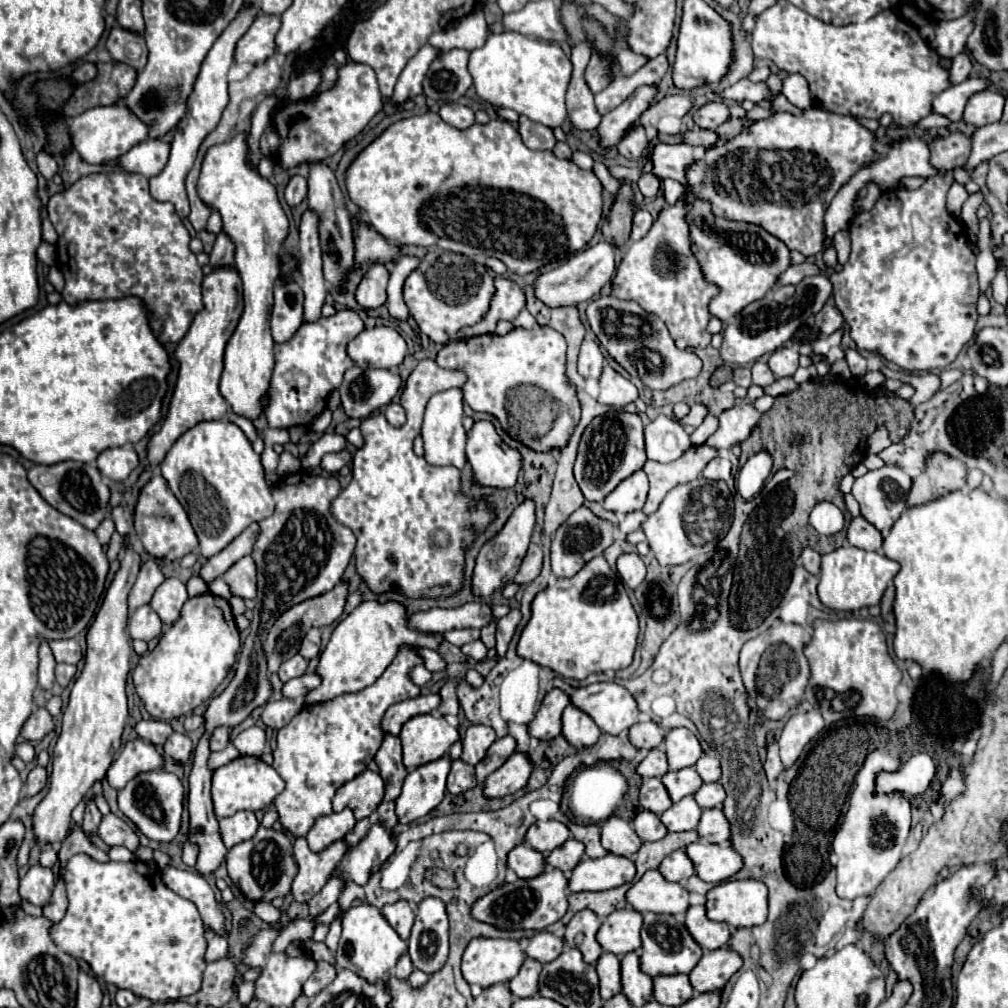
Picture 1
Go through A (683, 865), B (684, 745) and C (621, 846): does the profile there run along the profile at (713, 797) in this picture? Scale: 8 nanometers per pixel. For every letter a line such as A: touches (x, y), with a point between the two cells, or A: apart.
A: apart
B: apart
C: apart

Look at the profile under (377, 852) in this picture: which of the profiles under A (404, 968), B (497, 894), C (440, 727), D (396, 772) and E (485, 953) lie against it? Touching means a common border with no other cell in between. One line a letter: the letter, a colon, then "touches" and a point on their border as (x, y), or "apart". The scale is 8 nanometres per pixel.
A: apart
B: apart
C: apart
D: apart
E: apart

